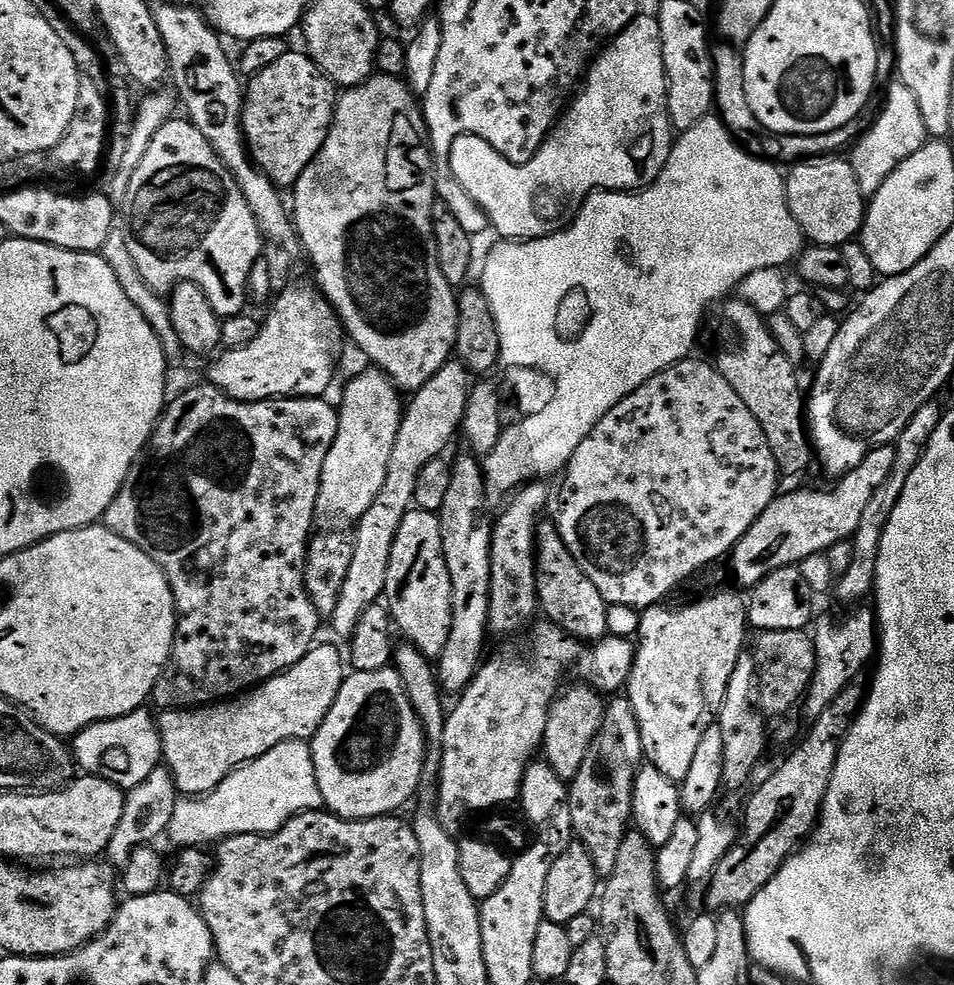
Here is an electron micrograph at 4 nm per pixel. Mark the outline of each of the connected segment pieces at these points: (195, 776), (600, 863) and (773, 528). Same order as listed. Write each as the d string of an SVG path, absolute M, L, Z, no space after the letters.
M320 642L294 666L239 696L187 710L161 711L158 723L164 751L162 760L176 780L177 793L188 798L205 796L206 793L213 792L235 768L257 760L262 754L274 750L274 746L278 746L284 740L311 741L322 726L326 714L330 714L330 706L334 706L334 698L338 698L338 690L344 685L344 664L346 668L341 649L339 652L334 645Z
M616 698L604 710L604 721L586 754L586 762L582 762L582 770L570 782L568 801L570 802L570 818L575 839L586 846L588 853L594 858L597 873L607 878L614 870L614 862L618 862L618 849L622 846L622 838L630 831L632 824L632 799L634 798L634 782L636 773L642 767L644 747L642 734L636 725L634 710L627 699Z
M891 444L872 449L866 458L862 458L862 462L858 462L858 466L839 477L829 492L788 492L785 496L784 493L777 495L730 553L732 572L737 582L751 590L774 570L798 566L803 560L828 554L835 544L843 540L844 543L851 541L874 490L886 482L886 477L894 467L895 453L896 449Z

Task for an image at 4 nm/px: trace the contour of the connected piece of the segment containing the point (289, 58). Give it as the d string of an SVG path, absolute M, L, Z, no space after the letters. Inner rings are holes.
M289 50L274 66L266 66L266 70L247 81L244 113L240 119L253 164L281 190L295 186L302 170L306 170L322 150L338 99L337 89L324 71L311 56L300 52Z

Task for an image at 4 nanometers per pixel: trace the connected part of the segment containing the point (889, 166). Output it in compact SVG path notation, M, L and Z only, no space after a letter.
M889 83L886 95L888 97L884 100L884 108L882 104L876 119L871 121L869 128L872 129L869 132L867 129L851 149L853 152L852 156L850 155L850 163L858 178L858 186L866 198L871 198L880 189L886 177L929 139L926 126L922 122L922 110L918 110L918 98L910 94L905 84Z

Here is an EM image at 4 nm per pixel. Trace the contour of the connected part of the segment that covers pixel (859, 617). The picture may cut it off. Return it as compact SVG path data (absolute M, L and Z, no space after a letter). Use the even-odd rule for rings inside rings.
M860 606L851 609L842 621L836 622L832 617L824 614L815 619L813 635L816 640L816 669L812 675L812 681L808 687L808 695L802 701L802 709L808 718L815 718L834 702L842 690L846 690L849 684L857 679L856 676L864 667L873 663L878 652L878 625L875 613L872 610Z

